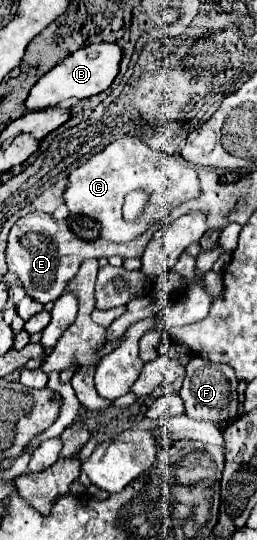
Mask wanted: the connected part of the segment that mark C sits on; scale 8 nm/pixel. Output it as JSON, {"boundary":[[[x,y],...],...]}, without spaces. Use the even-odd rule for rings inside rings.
{"boundary":[[[122,136],[116,142],[112,142],[110,146],[106,146],[100,154],[92,156],[88,162],[84,162],[82,166],[78,166],[76,170],[70,172],[70,184],[64,192],[64,200],[66,200],[66,206],[70,208],[70,212],[90,216],[98,222],[100,238],[118,244],[118,242],[134,240],[144,230],[148,230],[146,218],[136,218],[134,222],[126,222],[122,216],[124,196],[132,190],[144,190],[150,196],[148,208],[158,208],[160,202],[170,204],[166,208],[166,212],[160,212],[164,208],[158,208],[158,220],[162,220],[168,214],[168,210],[172,210],[188,200],[194,200],[202,194],[198,174],[190,164],[186,164],[184,160],[166,158],[166,156],[158,154],[156,150],[148,148],[138,138]]]}

